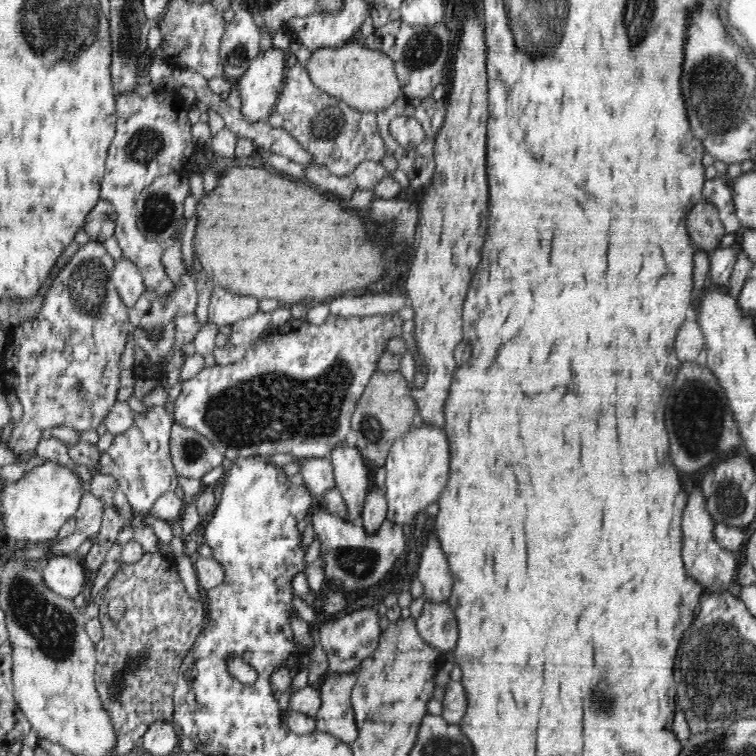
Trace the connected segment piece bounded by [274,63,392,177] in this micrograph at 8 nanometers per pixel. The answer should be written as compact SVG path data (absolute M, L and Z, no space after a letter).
M300 64L286 69L285 74L284 88L274 112L282 116L284 130L290 137L332 174L341 177L352 175L359 163L370 160L380 163L386 155L392 154L378 131L376 113L358 111L329 96L312 83L309 72Z

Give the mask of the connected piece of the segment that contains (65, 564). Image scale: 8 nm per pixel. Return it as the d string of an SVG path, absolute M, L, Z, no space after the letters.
M76 555L51 559L42 568L41 577L52 593L72 600L83 592L84 584L89 579L83 562Z

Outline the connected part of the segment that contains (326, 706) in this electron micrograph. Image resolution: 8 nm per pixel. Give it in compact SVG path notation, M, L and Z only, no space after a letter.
M329 670L318 685L321 706L314 716L316 730L331 734L349 744L357 737L357 724L351 703L356 676L356 672L334 673Z

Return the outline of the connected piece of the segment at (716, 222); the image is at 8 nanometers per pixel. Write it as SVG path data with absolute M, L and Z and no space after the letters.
M708 200L696 202L686 218L685 228L687 229L687 234L692 239L695 248L708 253L708 256L719 248L722 237L727 234L727 230L724 229L719 215L717 214L716 207Z

